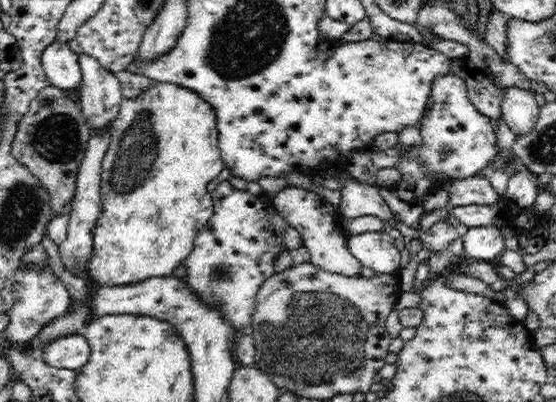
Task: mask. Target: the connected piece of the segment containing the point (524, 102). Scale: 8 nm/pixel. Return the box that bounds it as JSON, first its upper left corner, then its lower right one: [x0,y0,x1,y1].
[501,87,539,133]

